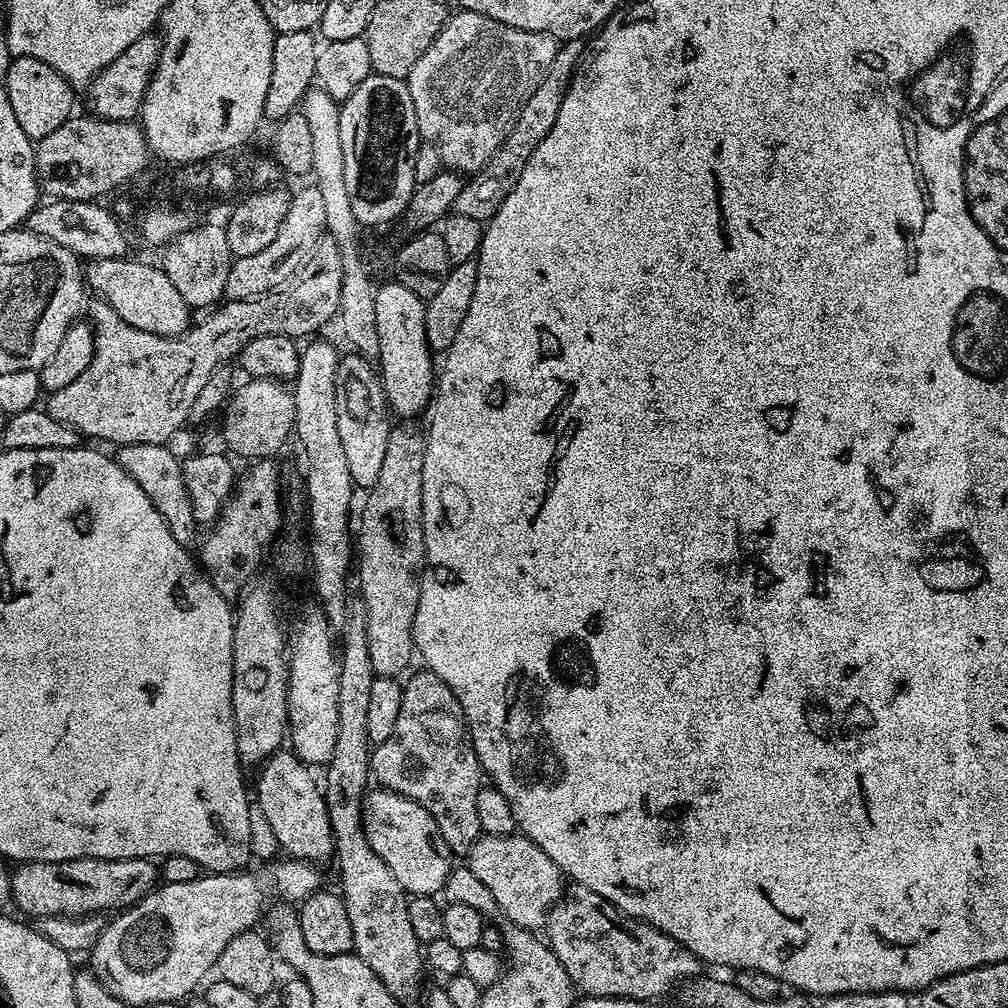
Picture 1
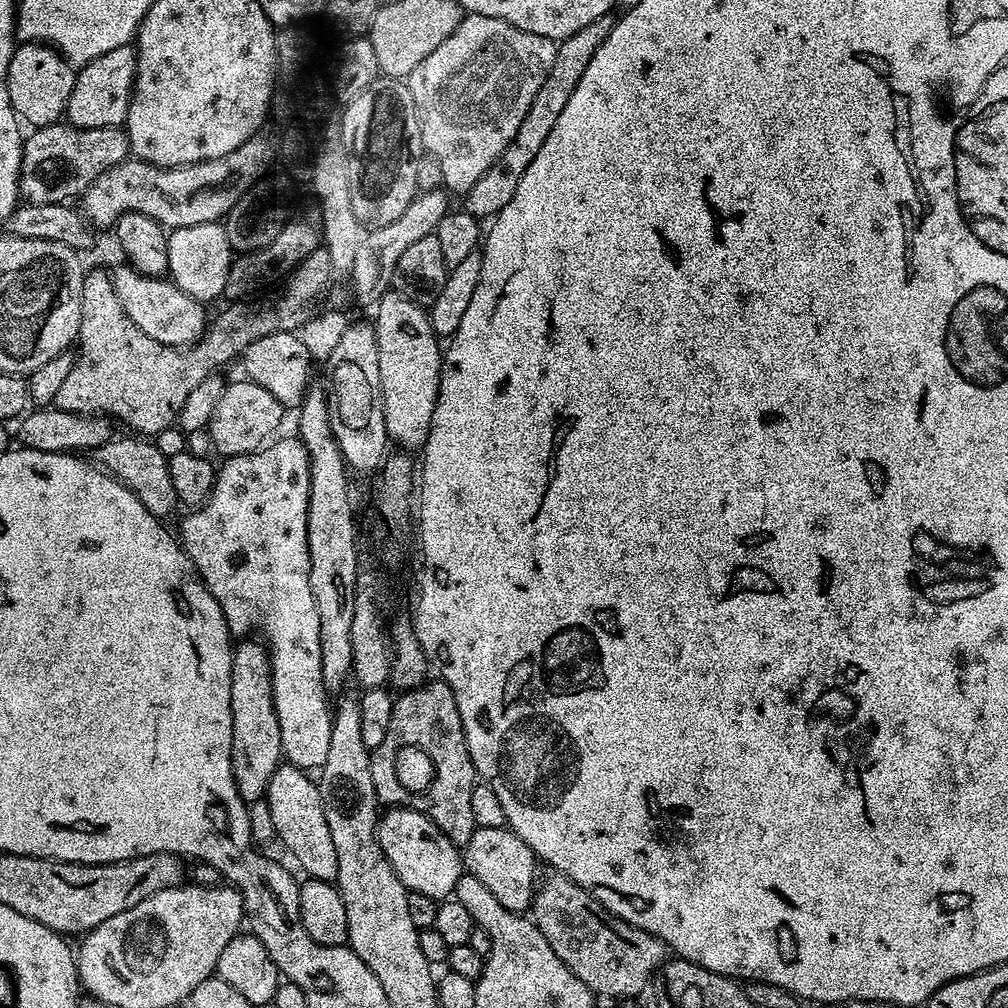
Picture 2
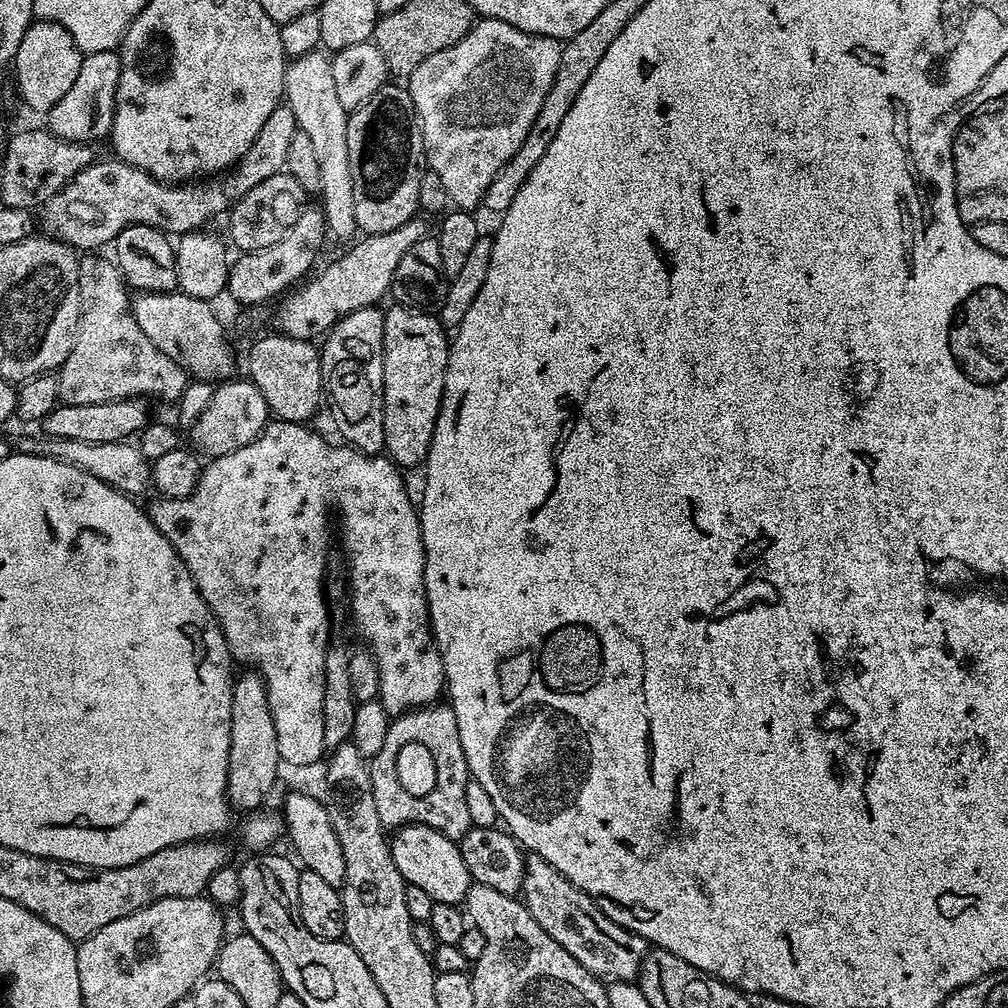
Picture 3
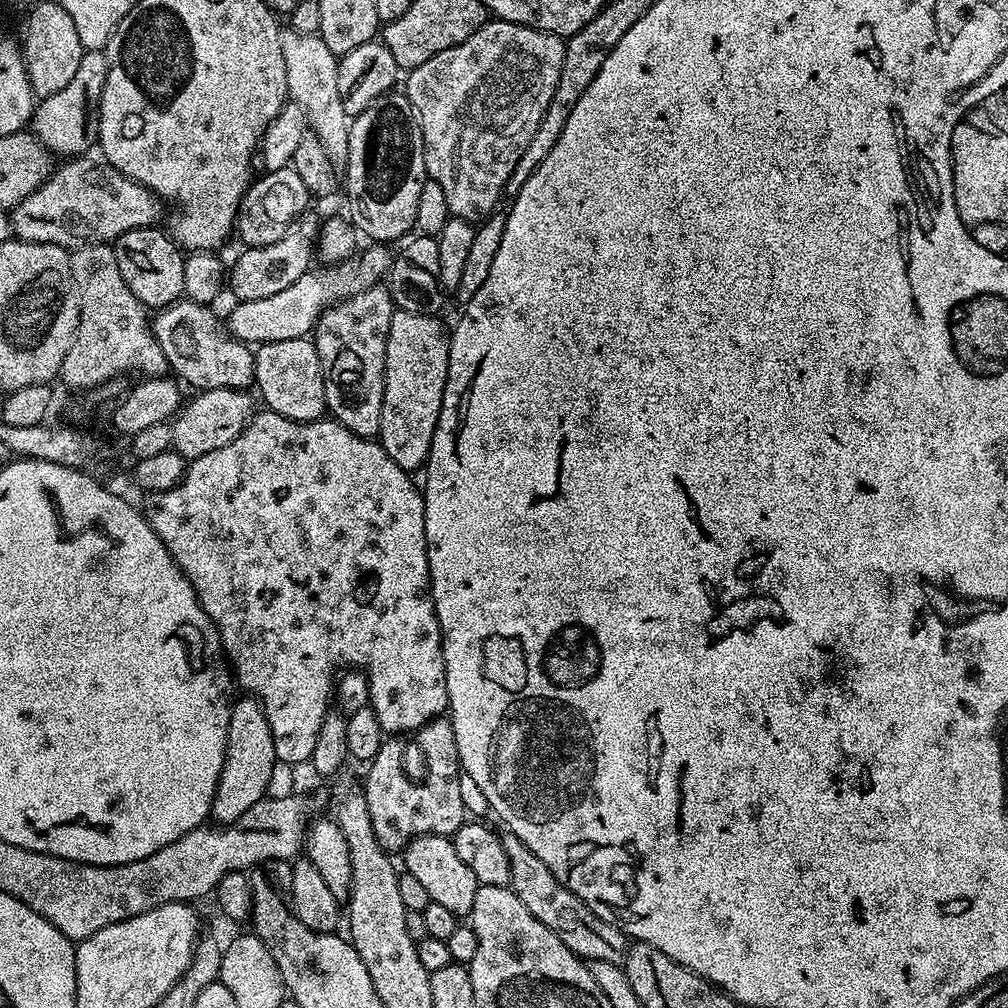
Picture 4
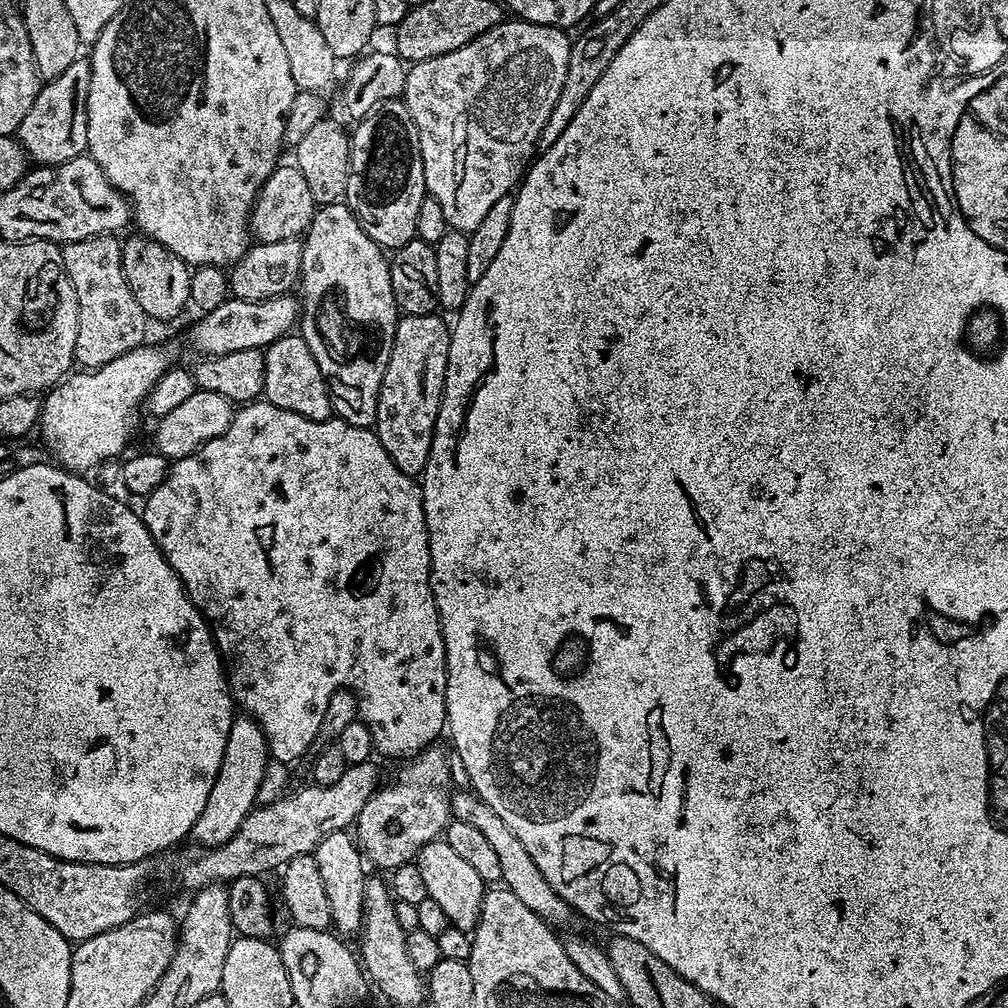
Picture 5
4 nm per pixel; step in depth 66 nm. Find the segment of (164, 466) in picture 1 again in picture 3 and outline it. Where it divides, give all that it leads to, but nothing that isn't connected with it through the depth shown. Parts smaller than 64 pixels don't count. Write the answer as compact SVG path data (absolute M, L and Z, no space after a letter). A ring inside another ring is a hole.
M24 436L20 441L15 441L16 452L25 452L31 456L49 456L58 462L66 462L78 470L86 470L86 474L94 474L102 482L106 482L111 488L117 488L133 498L140 498L144 491L152 488L152 465L142 454L142 450L135 443L128 440L118 442L82 442L79 438L54 438L53 436Z

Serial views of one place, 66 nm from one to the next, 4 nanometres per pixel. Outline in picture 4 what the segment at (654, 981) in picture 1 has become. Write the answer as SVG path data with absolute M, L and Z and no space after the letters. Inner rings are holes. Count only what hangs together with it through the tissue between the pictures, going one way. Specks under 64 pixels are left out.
M505 831L502 839L506 846L506 858L510 858L508 884L512 892L522 898L522 906L526 906L526 910L530 910L530 914L534 914L542 926L550 926L550 930L554 930L554 934L566 942L575 956L586 962L601 960L620 964L630 947L629 937L614 925L602 922L602 918L598 918L598 914L594 914L594 910L590 910L582 898L566 890L566 886L562 886L562 882L550 874L550 866L546 866L546 862L542 862L542 858L538 858L538 854L526 846L526 842L522 842L510 831Z

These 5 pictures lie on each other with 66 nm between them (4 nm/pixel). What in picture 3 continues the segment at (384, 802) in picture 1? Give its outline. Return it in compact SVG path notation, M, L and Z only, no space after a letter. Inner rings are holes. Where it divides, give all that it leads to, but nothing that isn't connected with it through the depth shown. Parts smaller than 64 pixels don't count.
M405 824L395 829L390 843L394 866L398 866L398 874L402 874L405 884L426 890L426 894L430 894L430 898L436 902L460 904L464 901L468 887L474 881L466 870L466 862L462 862L457 841L446 838L428 824Z

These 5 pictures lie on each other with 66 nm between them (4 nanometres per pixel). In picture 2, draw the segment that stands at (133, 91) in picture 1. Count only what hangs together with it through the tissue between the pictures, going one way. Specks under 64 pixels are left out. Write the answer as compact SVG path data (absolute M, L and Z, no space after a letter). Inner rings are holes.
M123 44L114 50L106 50L98 58L83 65L76 73L74 90L70 90L66 109L67 123L76 128L118 128L128 116L132 87L136 81L136 49Z

